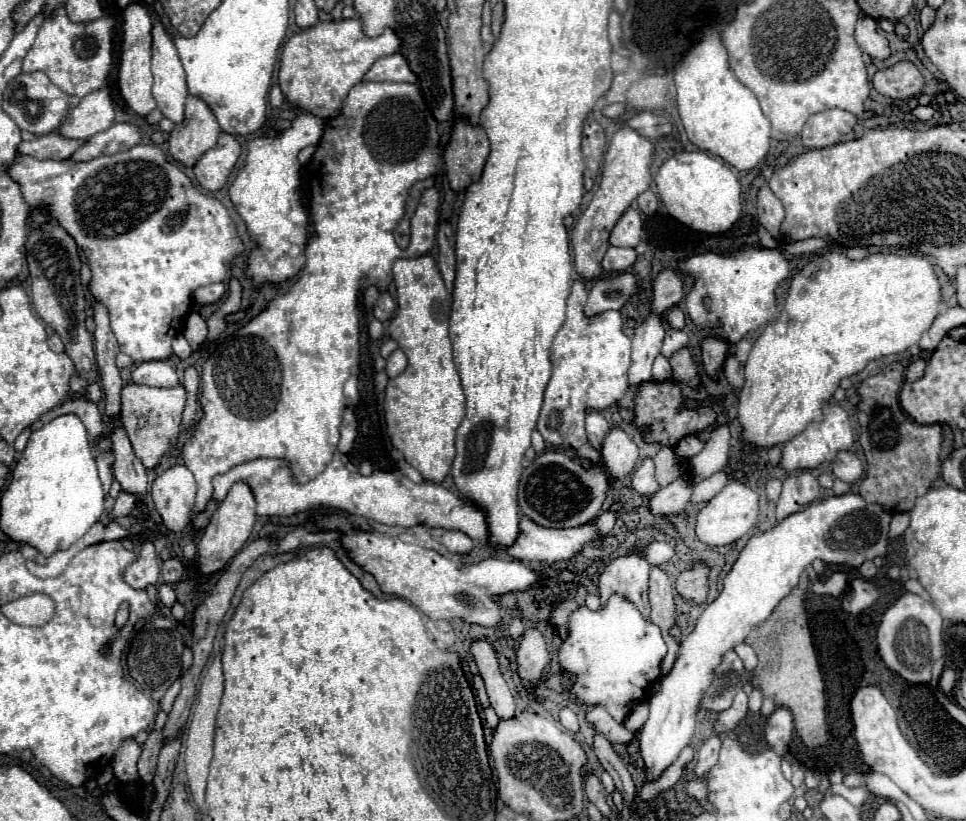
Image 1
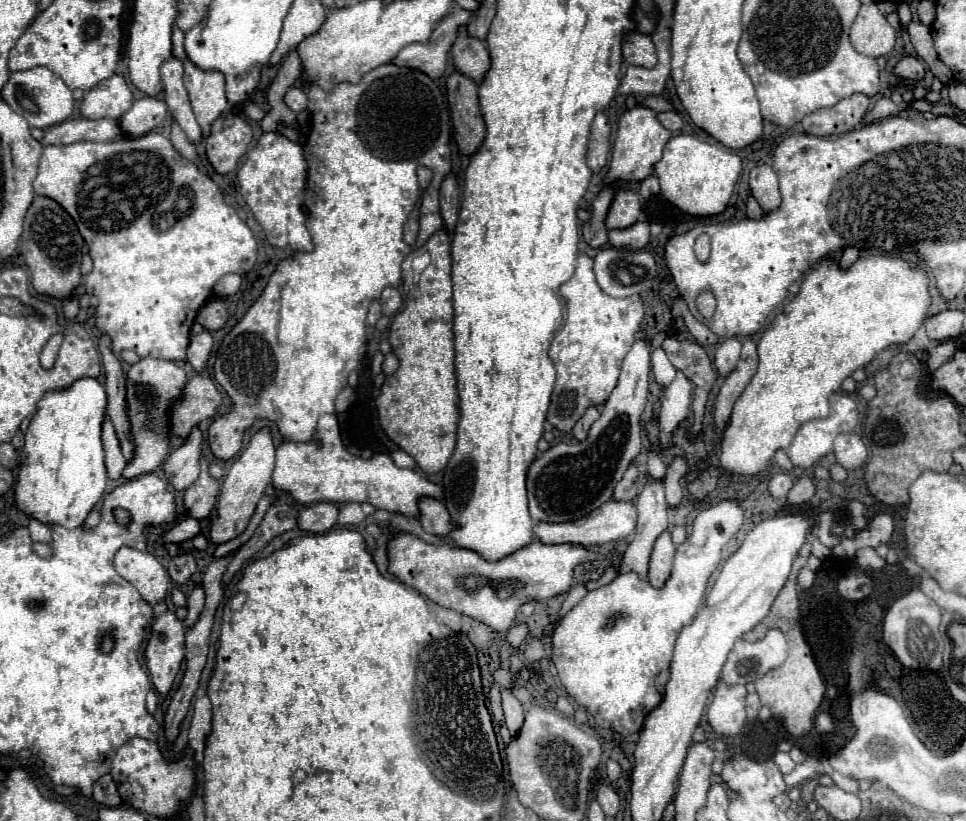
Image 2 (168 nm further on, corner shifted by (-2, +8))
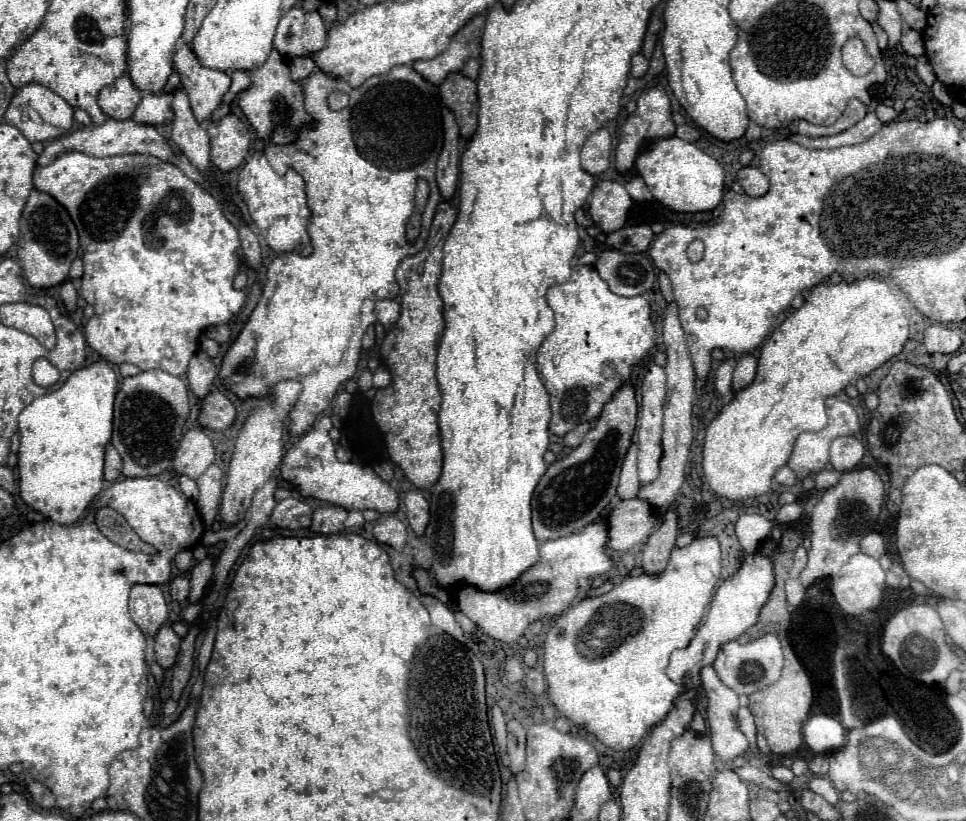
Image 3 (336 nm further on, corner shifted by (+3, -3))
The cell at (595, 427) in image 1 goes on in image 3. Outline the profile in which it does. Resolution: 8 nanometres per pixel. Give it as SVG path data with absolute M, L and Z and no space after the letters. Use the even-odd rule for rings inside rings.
M584 422L584 424L578 424L572 432L568 432L566 436L564 436L564 442L566 442L566 446L570 446L570 448L576 448L580 442L582 442L582 438L586 436L586 432L590 430L590 424L588 422Z

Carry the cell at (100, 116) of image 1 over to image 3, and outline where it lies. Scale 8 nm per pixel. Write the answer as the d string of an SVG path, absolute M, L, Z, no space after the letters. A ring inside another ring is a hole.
M126 74L120 76L114 84L106 86L106 88L100 92L100 96L98 96L100 108L102 108L108 116L118 118L118 120L132 118L138 102L140 102L138 88L132 84L132 80L130 80Z

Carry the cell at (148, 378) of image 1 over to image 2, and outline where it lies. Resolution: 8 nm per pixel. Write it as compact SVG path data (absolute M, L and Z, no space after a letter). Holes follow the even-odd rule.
M145 357L129 369L129 373L127 373L127 407L129 407L131 435L133 435L137 449L135 449L133 461L123 471L123 479L153 473L165 461L167 451L169 451L169 439L171 439L169 437L169 399L179 397L185 381L187 381L185 371L177 363L165 361L165 359Z

